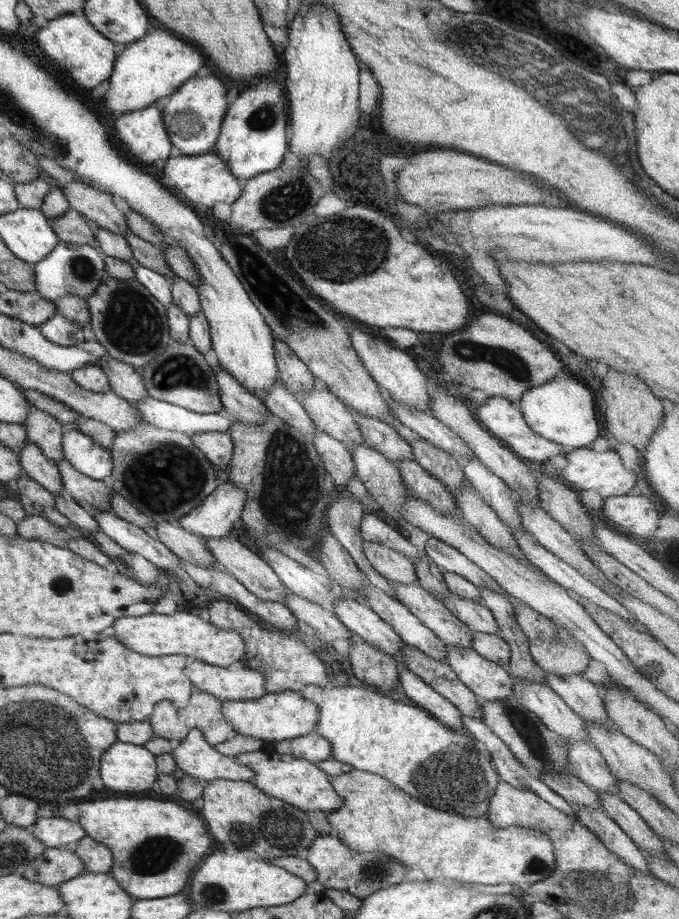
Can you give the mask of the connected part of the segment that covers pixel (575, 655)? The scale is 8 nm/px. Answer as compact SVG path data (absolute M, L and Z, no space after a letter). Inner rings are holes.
M560 628L558 641L529 639L530 655L545 673L560 677L583 674L590 655L582 649L572 633Z

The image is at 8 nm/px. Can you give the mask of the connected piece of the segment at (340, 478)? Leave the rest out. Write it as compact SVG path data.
M316 428L313 444L329 474L332 487L338 493L347 493L346 487L351 475L356 474L353 458L348 447L332 438L326 431Z

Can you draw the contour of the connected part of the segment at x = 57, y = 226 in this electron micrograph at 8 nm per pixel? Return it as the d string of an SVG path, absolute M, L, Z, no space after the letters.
M76 210L55 216L49 223L60 241L96 246L93 224Z

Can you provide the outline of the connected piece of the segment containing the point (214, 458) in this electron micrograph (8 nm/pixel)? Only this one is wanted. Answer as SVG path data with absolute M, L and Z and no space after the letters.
M202 431L192 434L190 437L208 461L212 463L219 476L224 477L229 470L228 464L230 464L234 454L234 440L232 440L230 434L224 431Z

